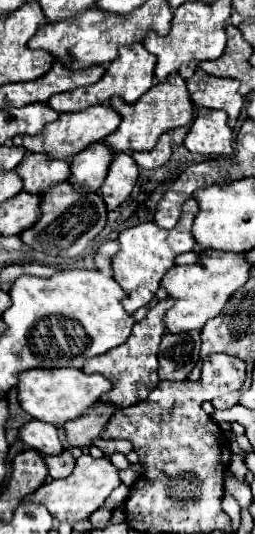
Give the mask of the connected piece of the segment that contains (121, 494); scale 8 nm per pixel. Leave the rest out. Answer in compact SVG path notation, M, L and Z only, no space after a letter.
M124 484L119 485L106 499L101 508L108 508L113 510L117 504L127 499L130 488Z

